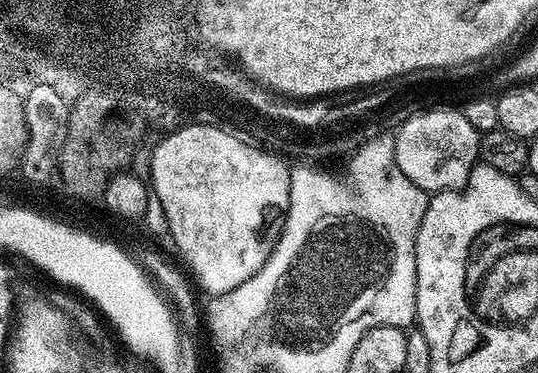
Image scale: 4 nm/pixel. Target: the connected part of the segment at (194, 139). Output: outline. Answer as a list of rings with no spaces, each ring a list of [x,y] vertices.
[[[189,124],[178,127],[174,131],[168,131],[164,135],[163,141],[151,152],[151,176],[149,175],[149,184],[153,193],[161,202],[161,210],[165,212],[165,218],[168,219],[168,230],[170,239],[175,239],[175,244],[179,247],[181,255],[187,259],[190,275],[194,283],[207,291],[211,296],[220,296],[229,290],[237,290],[241,282],[249,282],[257,270],[265,264],[268,254],[271,252],[273,243],[272,237],[267,237],[267,231],[271,227],[274,229],[280,223],[281,217],[286,213],[289,204],[289,190],[291,189],[291,168],[282,159],[282,155],[266,152],[254,145],[247,145],[245,142],[238,141],[233,135],[227,134],[224,127],[215,127],[213,125]]]

